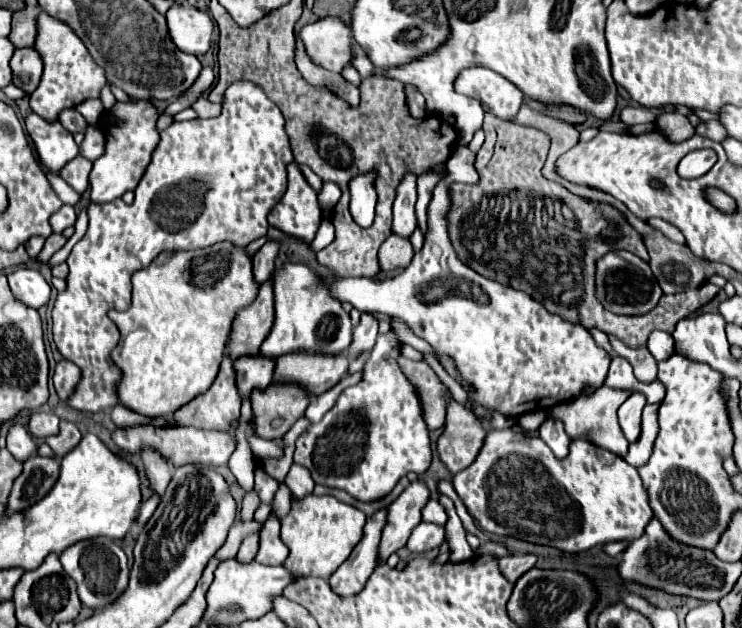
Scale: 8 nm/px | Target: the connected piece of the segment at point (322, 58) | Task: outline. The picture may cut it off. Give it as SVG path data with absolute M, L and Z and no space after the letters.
M334 17L320 19L316 23L304 25L298 31L298 37L312 63L316 63L318 67L340 73L340 69L348 65L352 37L348 25L344 25L342 21Z

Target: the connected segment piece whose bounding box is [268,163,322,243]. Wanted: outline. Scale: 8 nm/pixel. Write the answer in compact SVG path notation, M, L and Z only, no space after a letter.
M296 163L288 167L288 191L268 215L268 223L282 233L310 243L318 231L322 211L316 201L316 191L306 183Z

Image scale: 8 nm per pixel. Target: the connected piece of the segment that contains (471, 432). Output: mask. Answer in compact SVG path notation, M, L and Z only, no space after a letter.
M447 393L448 405L444 433L438 439L438 455L450 473L456 473L472 463L476 449L480 449L484 429L464 411L464 407Z

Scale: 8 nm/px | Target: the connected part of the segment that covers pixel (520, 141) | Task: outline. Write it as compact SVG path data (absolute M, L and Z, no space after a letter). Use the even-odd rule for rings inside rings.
M486 113L484 147L478 151L478 185L452 183L448 235L462 263L476 273L528 293L550 313L616 335L628 347L644 347L654 329L672 333L676 323L708 303L720 287L704 283L692 291L664 295L646 315L614 315L594 297L594 261L614 249L628 249L650 261L644 239L626 221L624 213L608 203L590 201L570 193L542 175L548 137L538 129L520 127ZM490 139L494 141L490 153Z

